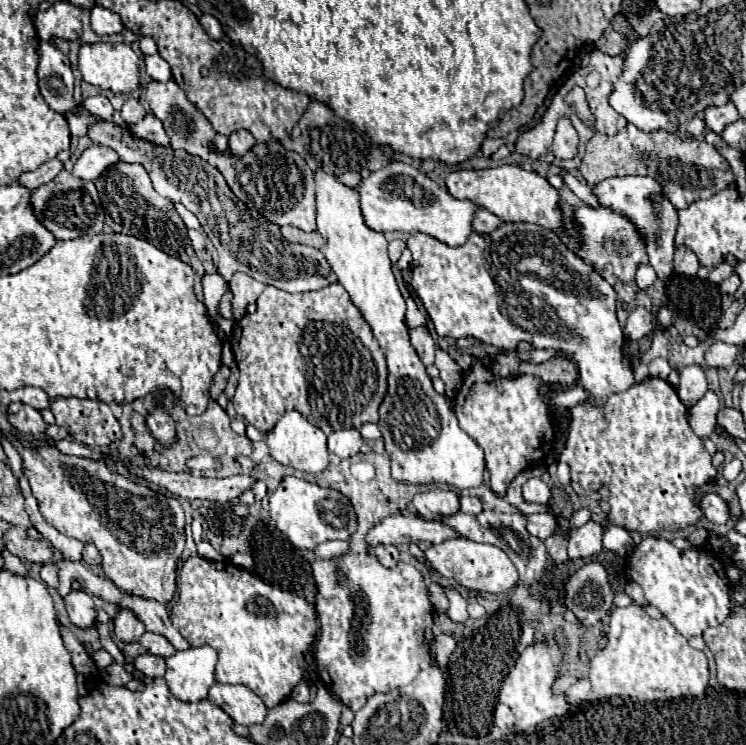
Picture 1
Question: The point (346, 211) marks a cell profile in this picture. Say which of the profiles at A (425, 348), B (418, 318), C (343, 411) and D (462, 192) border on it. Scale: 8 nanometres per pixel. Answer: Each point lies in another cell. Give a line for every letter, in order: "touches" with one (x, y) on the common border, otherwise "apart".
A: touches (415, 350)
B: touches (404, 316)
C: touches (377, 342)
D: apart

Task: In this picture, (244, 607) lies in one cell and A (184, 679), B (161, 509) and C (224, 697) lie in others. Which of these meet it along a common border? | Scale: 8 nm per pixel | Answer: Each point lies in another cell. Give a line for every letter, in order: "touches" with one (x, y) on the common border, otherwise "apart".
A: touches (217, 656)
B: touches (176, 584)
C: touches (249, 688)

